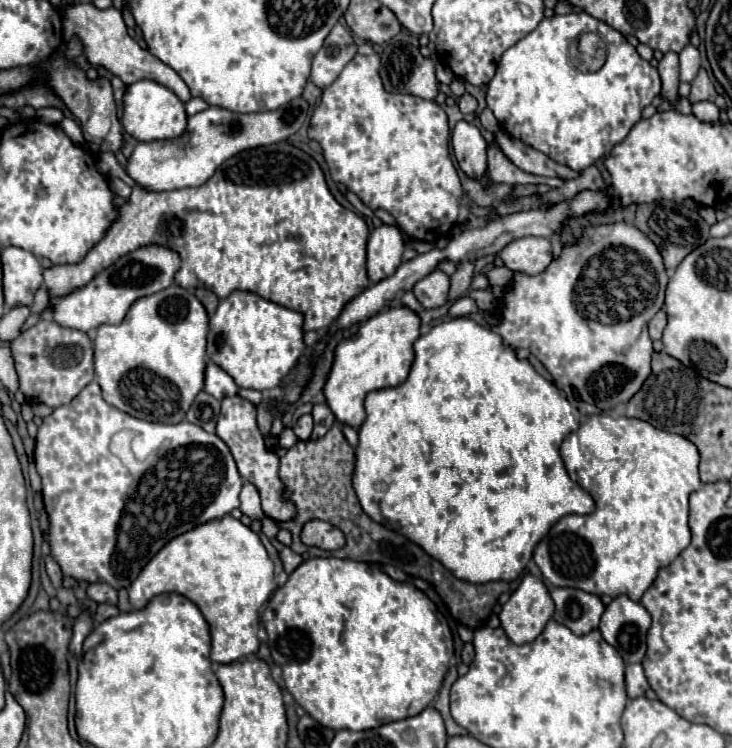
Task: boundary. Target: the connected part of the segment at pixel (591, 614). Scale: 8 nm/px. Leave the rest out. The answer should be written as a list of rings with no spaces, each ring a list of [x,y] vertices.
[[[552,588],[550,596],[556,604],[556,622],[568,626],[574,634],[586,634],[598,628],[604,604],[596,594],[588,594],[578,588]]]

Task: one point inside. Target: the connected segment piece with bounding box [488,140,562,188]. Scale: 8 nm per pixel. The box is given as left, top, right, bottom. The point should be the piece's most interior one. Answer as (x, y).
(500, 169)

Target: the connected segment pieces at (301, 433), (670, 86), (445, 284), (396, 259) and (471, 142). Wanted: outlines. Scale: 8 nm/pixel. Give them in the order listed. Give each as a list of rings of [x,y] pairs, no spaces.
[[[304,414],[302,418],[298,418],[298,422],[292,426],[292,430],[298,436],[298,440],[308,440],[312,434],[312,416]]]
[[[666,52],[658,64],[658,72],[662,78],[662,96],[666,100],[678,98],[678,54]]]
[[[434,270],[414,286],[414,294],[424,308],[440,308],[448,302],[450,278],[442,270]]]
[[[382,224],[370,232],[368,238],[368,278],[380,282],[396,272],[402,262],[404,238],[396,226]]]
[[[460,120],[452,130],[454,158],[460,170],[474,180],[482,180],[486,174],[486,140],[480,130],[466,120]]]

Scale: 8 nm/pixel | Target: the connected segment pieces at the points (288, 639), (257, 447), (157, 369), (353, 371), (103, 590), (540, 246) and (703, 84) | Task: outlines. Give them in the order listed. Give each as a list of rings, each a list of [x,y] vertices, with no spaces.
[[[332,556],[315,557],[302,562],[290,574],[288,582],[282,588],[278,588],[276,594],[272,594],[272,598],[268,600],[268,606],[264,610],[262,622],[264,622],[264,628],[268,632],[268,648],[270,648],[272,660],[282,668],[282,678],[286,682],[288,692],[316,722],[320,722],[332,730],[342,730],[342,728],[370,730],[370,728],[376,728],[376,726],[386,724],[386,722],[394,722],[394,720],[402,720],[402,718],[420,714],[438,696],[438,692],[442,688],[442,680],[448,672],[450,658],[454,654],[452,632],[450,632],[448,624],[442,626],[442,620],[438,618],[435,603],[423,591],[416,588],[414,584],[404,584],[404,582],[392,580],[388,574],[384,574],[378,568],[372,568],[364,562],[354,562],[348,558],[340,560],[340,558]]]
[[[240,396],[224,398],[222,400],[222,412],[218,418],[216,434],[228,444],[236,464],[238,472],[246,482],[252,482],[262,498],[262,510],[272,520],[290,520],[294,516],[294,504],[282,500],[282,482],[278,478],[278,456],[274,452],[266,452],[264,438],[256,426],[256,406]]]
[[[172,284],[170,288],[138,298],[122,324],[102,324],[94,340],[94,368],[96,378],[102,388],[102,398],[116,406],[118,410],[146,420],[162,424],[178,424],[186,418],[188,408],[196,394],[204,388],[206,370],[206,334],[208,334],[208,314],[200,300],[188,290]]]
[[[392,306],[368,318],[356,334],[342,340],[334,352],[334,364],[324,386],[326,404],[336,420],[358,428],[364,422],[364,398],[372,390],[402,384],[414,362],[414,342],[420,338],[420,316],[408,306]]]
[[[90,584],[86,590],[86,596],[94,602],[108,602],[108,604],[116,604],[116,590],[110,584]]]
[[[524,236],[506,244],[500,252],[500,258],[512,272],[536,276],[544,272],[544,268],[548,268],[548,264],[552,262],[552,244],[546,238]]]
[[[700,68],[696,78],[692,80],[692,90],[690,90],[688,98],[690,98],[690,102],[698,102],[698,100],[712,100],[714,102],[716,90],[714,90],[714,86],[712,86],[704,68]]]

